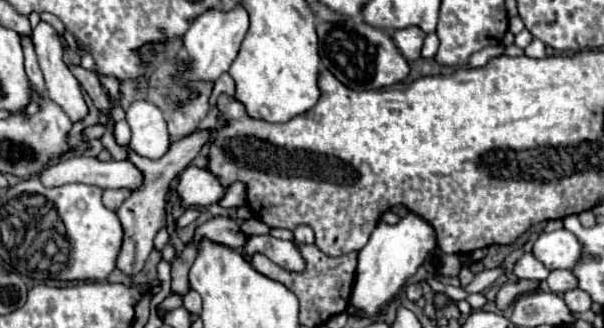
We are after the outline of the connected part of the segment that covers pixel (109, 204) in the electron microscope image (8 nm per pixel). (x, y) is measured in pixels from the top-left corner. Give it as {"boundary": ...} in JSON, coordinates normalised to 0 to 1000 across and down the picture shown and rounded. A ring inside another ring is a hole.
{"boundary":[[[177,576],[171,582],[169,619],[177,637],[190,643],[214,595],[217,595],[217,576]]]}

